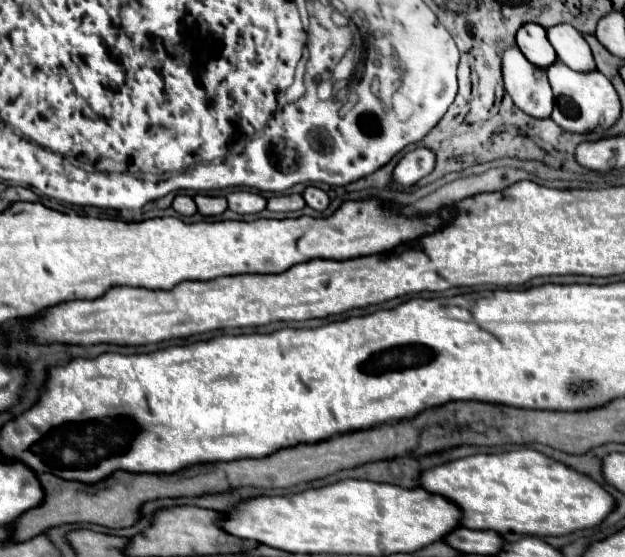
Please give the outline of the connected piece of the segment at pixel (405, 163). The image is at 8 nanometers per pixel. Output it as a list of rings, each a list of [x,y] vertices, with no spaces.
[[[418,147],[400,159],[400,163],[392,173],[392,179],[402,187],[410,187],[422,177],[426,177],[432,169],[434,169],[434,153],[426,147]]]

